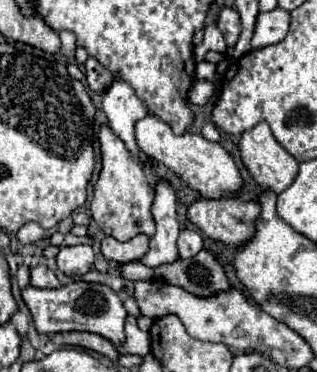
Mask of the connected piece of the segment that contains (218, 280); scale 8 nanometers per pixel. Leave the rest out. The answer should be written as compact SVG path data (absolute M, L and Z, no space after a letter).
M201 249L191 259L179 259L169 265L159 265L153 271L157 279L167 279L167 283L183 287L185 291L199 297L229 289L225 269L207 249Z

